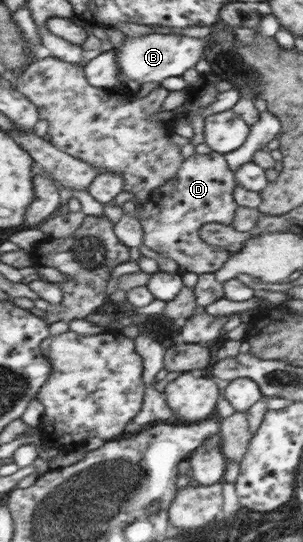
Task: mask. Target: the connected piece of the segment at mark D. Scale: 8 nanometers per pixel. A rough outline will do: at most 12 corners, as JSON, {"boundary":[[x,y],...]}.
{"boundary":[[221,153],[185,159],[138,216],[144,245],[198,276],[230,249],[203,240],[240,207]]}

